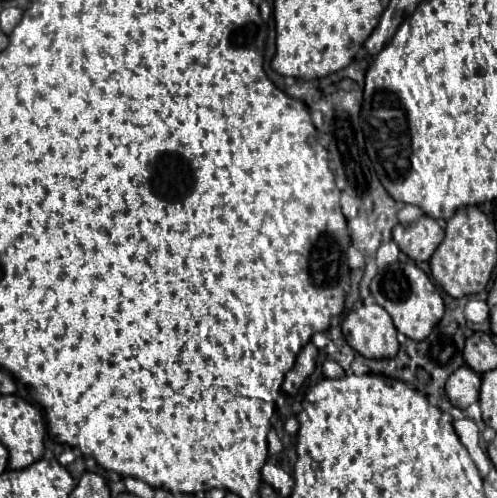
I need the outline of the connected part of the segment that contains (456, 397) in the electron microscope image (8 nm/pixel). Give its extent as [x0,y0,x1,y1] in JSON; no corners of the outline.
[446,365,480,411]

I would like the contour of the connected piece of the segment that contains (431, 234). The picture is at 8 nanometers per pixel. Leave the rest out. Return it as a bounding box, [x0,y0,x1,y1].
[392,215,444,263]

